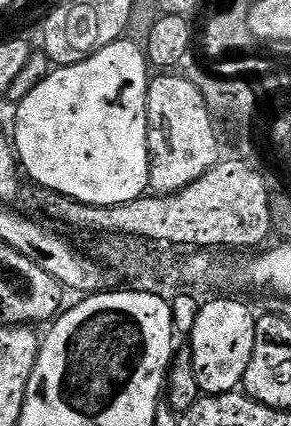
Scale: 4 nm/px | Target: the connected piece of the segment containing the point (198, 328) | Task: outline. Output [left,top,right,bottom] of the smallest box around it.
[189,298,256,395]

